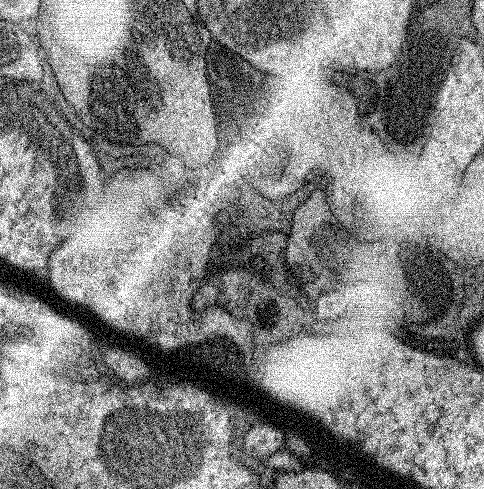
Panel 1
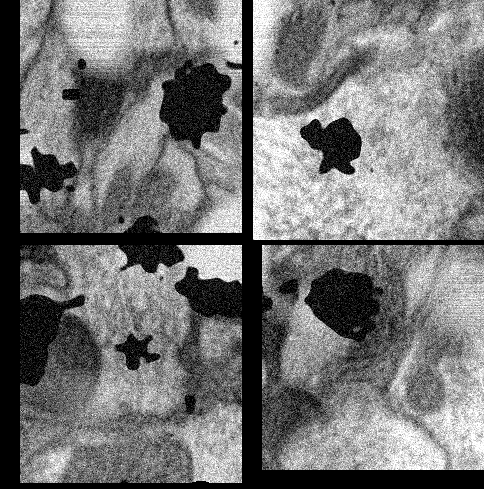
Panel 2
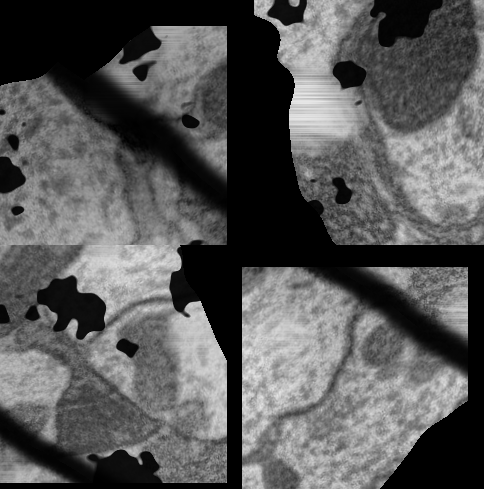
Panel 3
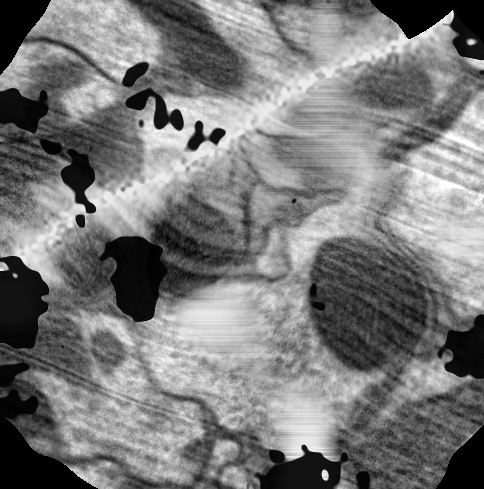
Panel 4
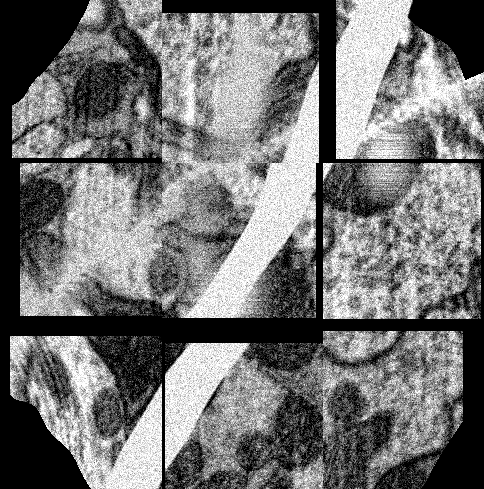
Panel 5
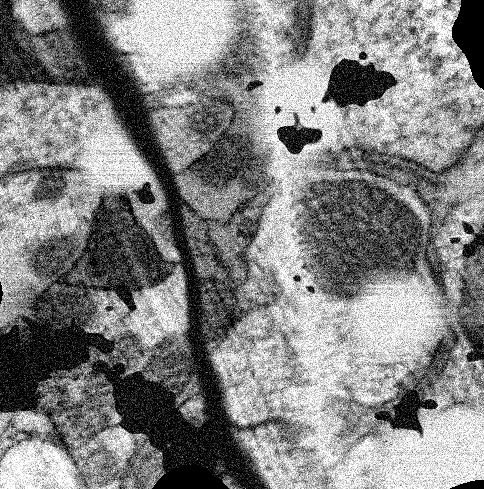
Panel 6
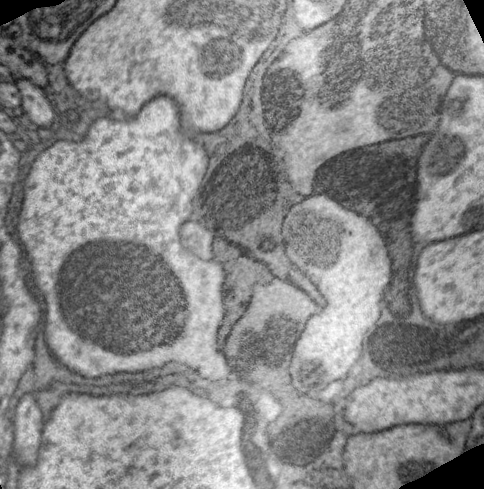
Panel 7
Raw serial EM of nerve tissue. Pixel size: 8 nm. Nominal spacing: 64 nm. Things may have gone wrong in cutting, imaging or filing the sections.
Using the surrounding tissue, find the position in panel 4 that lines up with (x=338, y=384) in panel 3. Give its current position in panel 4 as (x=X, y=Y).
(x=142, y=379)

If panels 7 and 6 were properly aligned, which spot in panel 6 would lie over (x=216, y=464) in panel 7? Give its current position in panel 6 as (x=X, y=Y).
(x=337, y=40)

